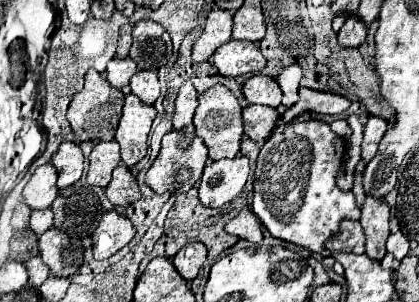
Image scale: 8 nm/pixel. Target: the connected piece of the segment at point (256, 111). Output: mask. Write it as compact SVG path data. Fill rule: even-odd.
M247 105L243 109L243 125L245 135L253 141L263 141L271 135L279 119L277 109L265 107L265 105Z

